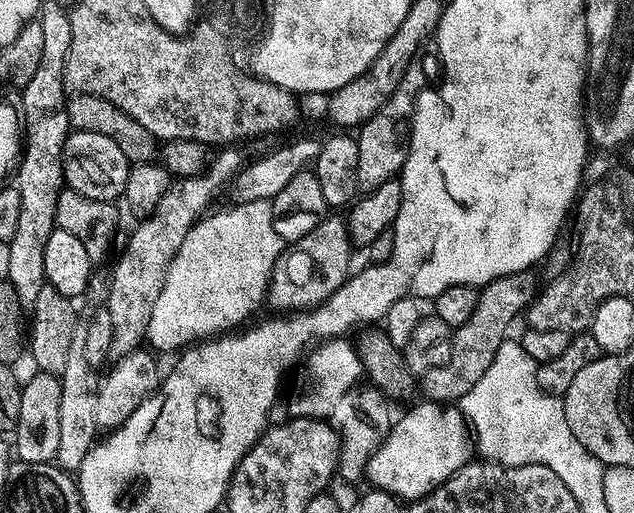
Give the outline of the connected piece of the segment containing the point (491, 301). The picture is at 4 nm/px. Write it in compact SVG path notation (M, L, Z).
M524 273L502 275L489 285L483 286L480 289L478 307L474 311L474 315L470 315L470 319L466 319L466 323L462 323L462 327L458 327L452 334L450 363L446 363L446 367L436 367L434 371L430 371L423 377L422 393L425 393L423 396L433 403L458 403L462 399L462 395L466 395L466 391L470 391L470 387L474 387L474 383L478 383L478 379L482 379L482 375L486 373L486 367L490 367L490 363L494 361L498 347L509 336L508 328L511 327L512 320L519 313L521 316L527 310L537 292L537 286L532 286L531 279Z

